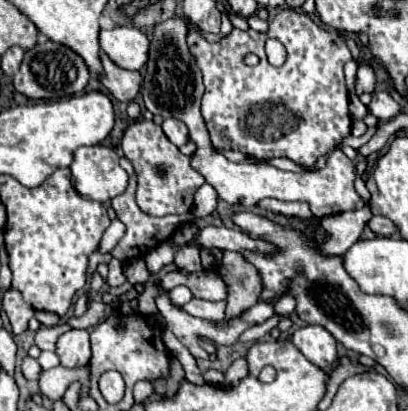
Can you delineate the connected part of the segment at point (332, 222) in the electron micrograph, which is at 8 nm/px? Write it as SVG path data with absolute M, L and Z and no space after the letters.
M362 176L356 178L356 192L364 200L364 208L354 210L354 212L342 212L342 214L334 214L334 216L326 216L322 220L324 230L332 236L322 246L322 252L328 254L328 256L346 252L346 248L350 248L350 244L354 244L360 238L362 230L366 228L368 220L372 218L370 192L368 192Z

